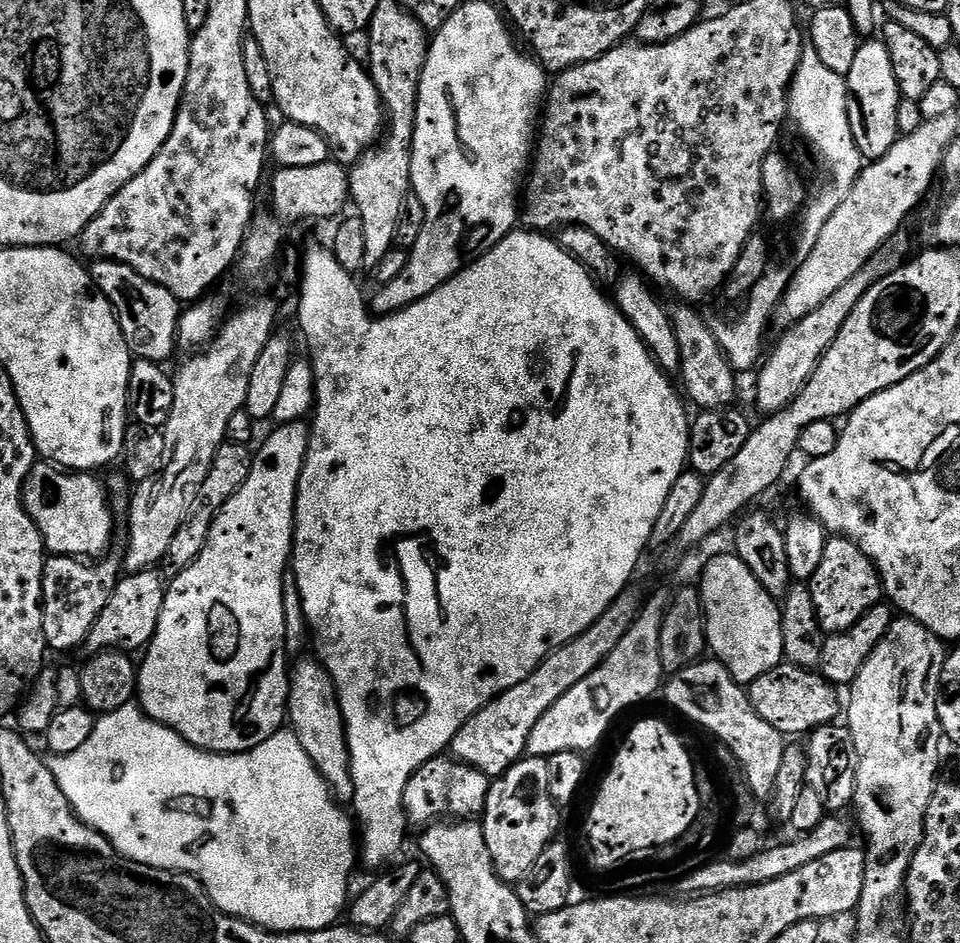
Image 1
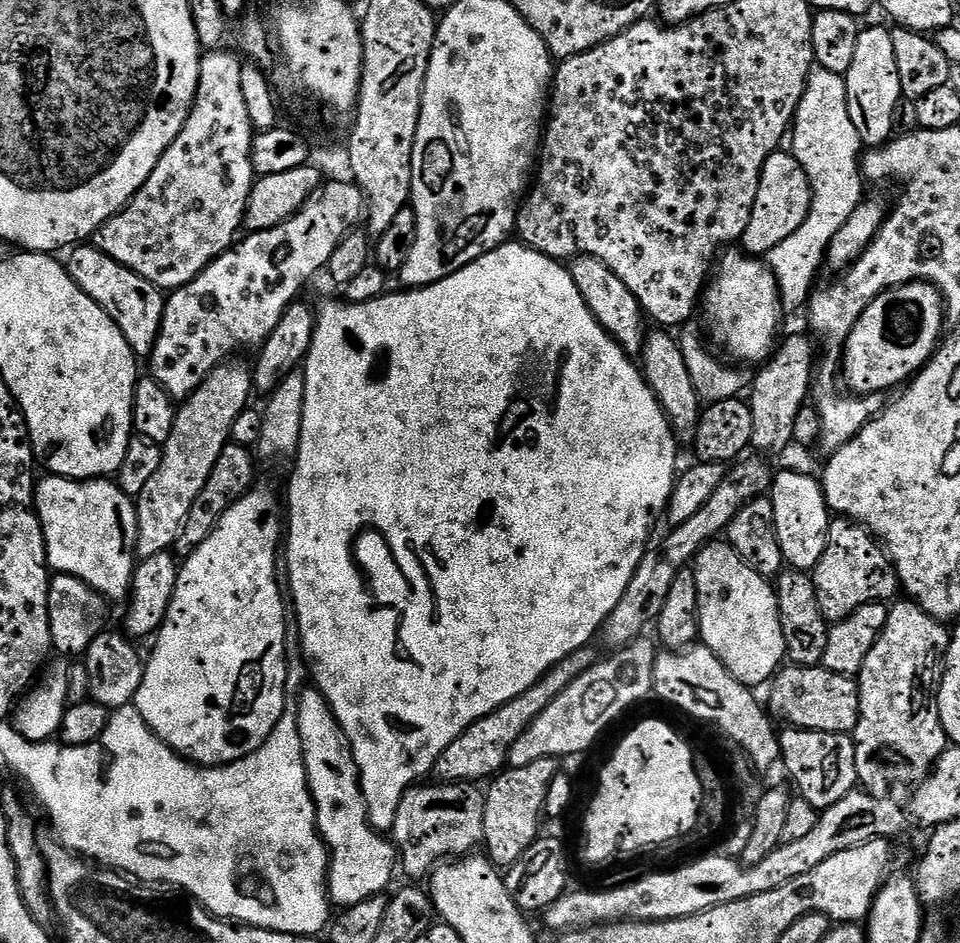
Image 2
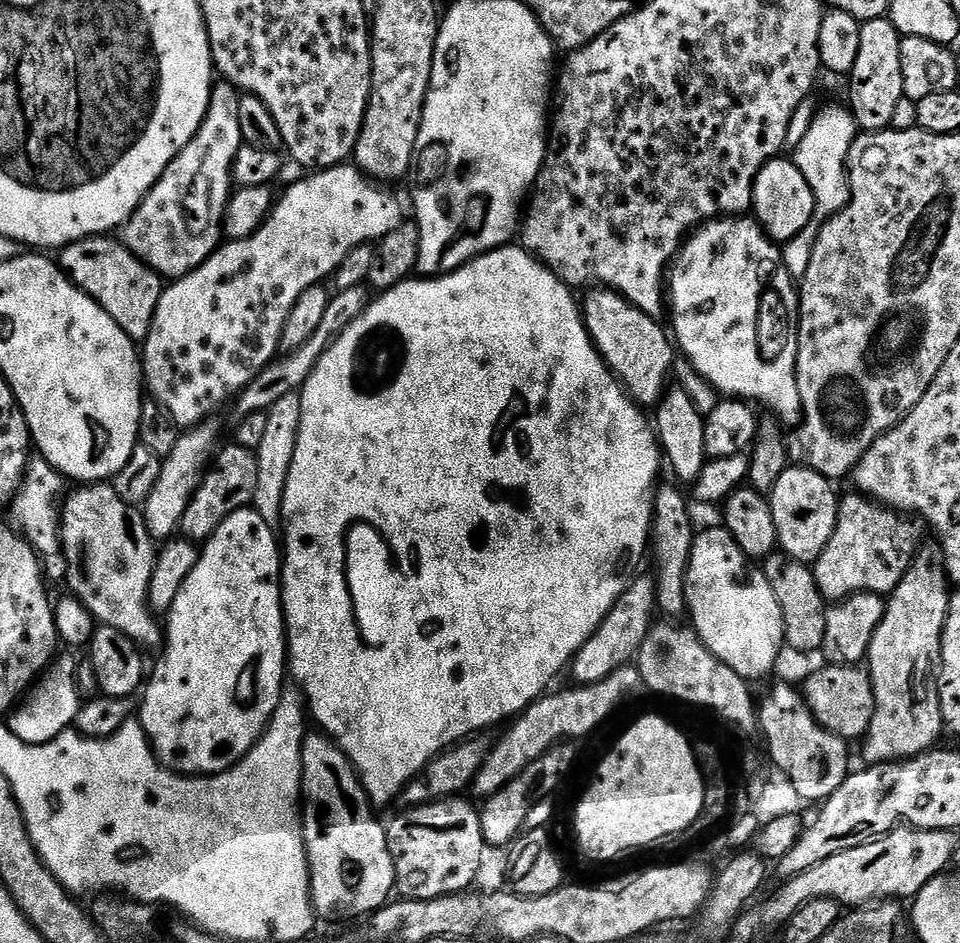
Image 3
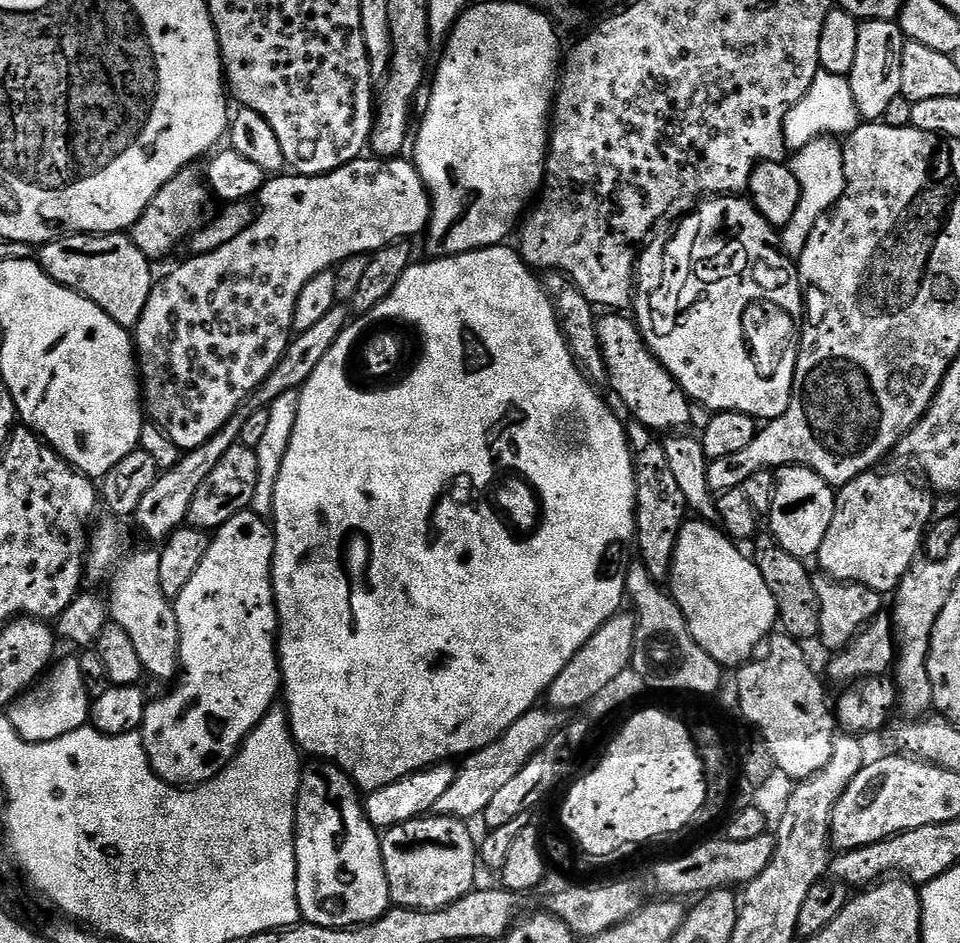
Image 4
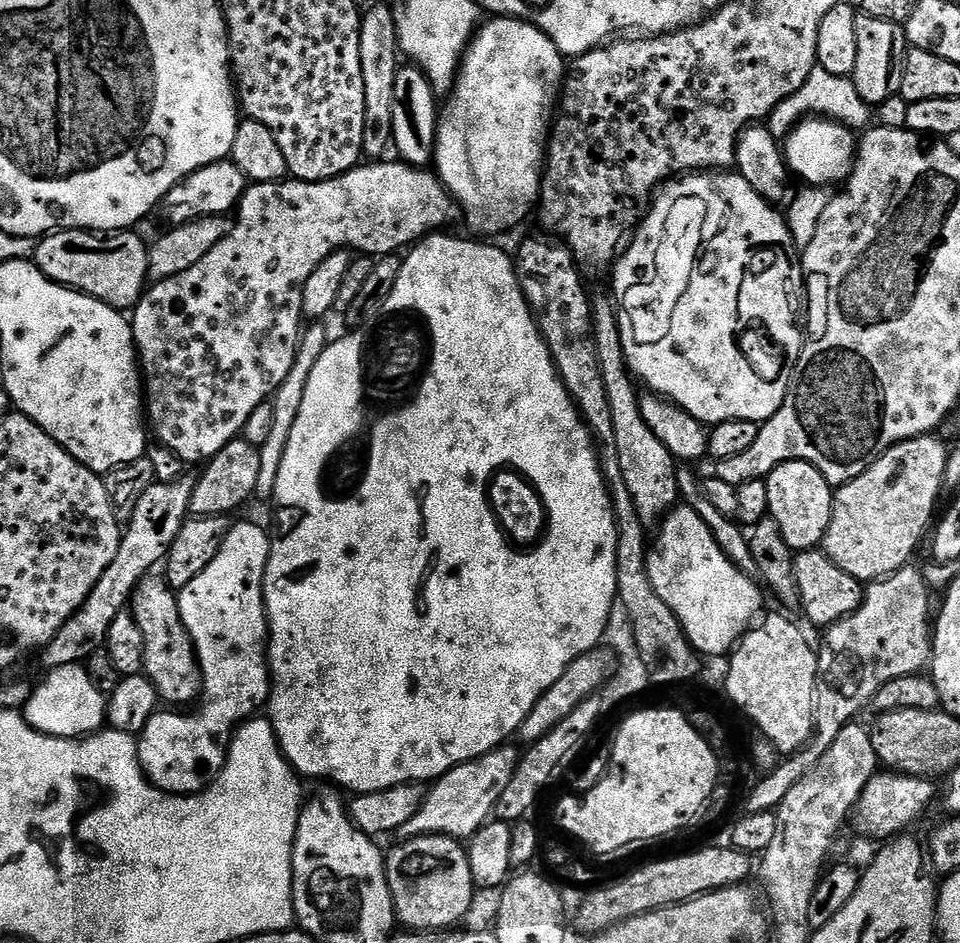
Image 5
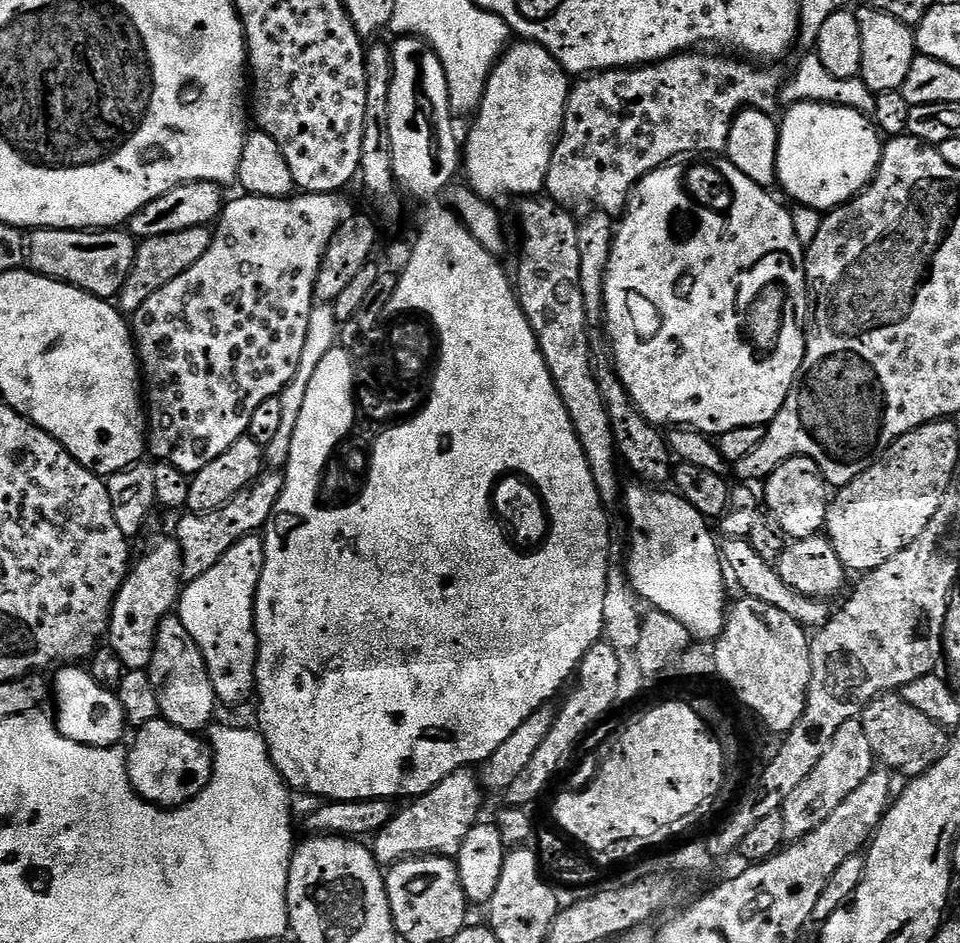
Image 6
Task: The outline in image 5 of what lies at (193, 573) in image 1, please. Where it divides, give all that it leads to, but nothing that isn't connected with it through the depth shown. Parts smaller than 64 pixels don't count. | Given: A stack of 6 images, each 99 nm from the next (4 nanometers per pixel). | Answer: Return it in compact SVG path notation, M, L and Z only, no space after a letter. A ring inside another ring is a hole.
M233 523L229 527L226 538L222 542L222 546L218 550L218 554L214 554L214 562L210 562L210 566L206 566L206 570L202 570L202 574L198 574L198 578L194 578L194 582L190 582L185 588L179 589L178 599L180 601L180 613L182 614L182 622L188 631L188 637L192 639L192 647L196 650L196 660L200 663L200 674L202 677L202 695L199 697L198 705L200 709L192 712L189 716L183 716L180 710L160 710L155 716L150 718L150 722L146 722L146 726L140 731L136 741L136 752L140 756L140 768L147 776L148 781L156 788L161 788L163 792L170 792L173 796L192 796L195 792L202 792L209 784L215 780L218 773L224 769L224 763L228 757L228 745L232 742L234 729L245 723L249 718L255 717L256 712L265 707L268 702L268 693L270 691L270 673L268 671L268 617L264 610L264 575L266 574L266 566L268 565L268 555L272 553L272 541L270 532L263 528L260 524L236 524Z

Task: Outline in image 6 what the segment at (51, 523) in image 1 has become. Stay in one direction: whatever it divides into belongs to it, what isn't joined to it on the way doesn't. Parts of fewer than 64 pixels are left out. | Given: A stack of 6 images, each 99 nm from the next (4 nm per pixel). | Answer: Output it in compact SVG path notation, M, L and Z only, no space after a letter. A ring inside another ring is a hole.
M179 615L165 616L158 626L156 649L146 671L158 694L160 716L187 732L203 733L203 728L211 722L218 709L216 691L208 673L208 663L204 661L204 651L194 638L190 638L190 630L182 626Z

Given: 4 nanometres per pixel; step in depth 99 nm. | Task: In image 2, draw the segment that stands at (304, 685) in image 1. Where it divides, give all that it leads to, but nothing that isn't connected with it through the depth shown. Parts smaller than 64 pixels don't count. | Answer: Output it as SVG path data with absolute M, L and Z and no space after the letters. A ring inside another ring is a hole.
M308 686L299 693L300 705L294 708L296 729L302 734L304 765L308 775L308 789L312 801L316 803L316 828L320 831L325 846L328 847L330 867L328 870L328 895L333 905L347 906L366 902L366 898L379 896L384 887L392 880L396 868L398 872L398 849L387 835L381 834L368 821L368 807L364 801L364 791L360 785L360 771L352 756L352 747L334 714L321 692Z

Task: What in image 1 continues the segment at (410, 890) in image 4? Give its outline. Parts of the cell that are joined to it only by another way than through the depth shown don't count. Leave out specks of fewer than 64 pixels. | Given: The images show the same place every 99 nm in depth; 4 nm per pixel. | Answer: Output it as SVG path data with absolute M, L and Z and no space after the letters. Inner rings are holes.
M448 754L435 756L425 762L406 782L404 811L413 825L427 826L445 818L476 818L484 811L490 777L482 770L453 758Z

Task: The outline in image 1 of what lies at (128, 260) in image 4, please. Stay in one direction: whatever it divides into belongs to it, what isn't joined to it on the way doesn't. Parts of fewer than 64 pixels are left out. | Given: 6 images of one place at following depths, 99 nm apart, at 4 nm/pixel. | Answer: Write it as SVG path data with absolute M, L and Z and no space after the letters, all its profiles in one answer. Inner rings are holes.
M96 260L93 265L90 268L92 281L116 311L116 320L120 323L120 329L133 357L137 360L149 360L155 364L168 362L172 351L177 351L178 348L181 301L161 284L142 278L142 274L116 260Z

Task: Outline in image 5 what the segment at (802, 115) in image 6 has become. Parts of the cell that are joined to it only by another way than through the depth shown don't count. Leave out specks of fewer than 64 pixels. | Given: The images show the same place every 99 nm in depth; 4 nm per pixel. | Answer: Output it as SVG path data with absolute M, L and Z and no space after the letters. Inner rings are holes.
M805 118L786 138L782 151L793 177L801 176L808 186L843 185L852 174L852 165L858 151L858 140L853 129L832 120Z

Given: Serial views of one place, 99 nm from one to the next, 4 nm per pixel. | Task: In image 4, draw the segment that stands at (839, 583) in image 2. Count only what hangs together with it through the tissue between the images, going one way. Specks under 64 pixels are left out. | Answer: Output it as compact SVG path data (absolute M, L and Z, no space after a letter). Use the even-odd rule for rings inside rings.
M880 470L866 471L858 478L839 485L834 518L830 518L830 530L826 530L826 538L822 538L822 546L816 551L815 559L820 560L819 571L832 580L870 586L870 590L892 594L899 588L906 570L910 570L917 556L921 555L934 500L932 496L928 497L929 489L923 483L915 484L906 473L876 471Z

